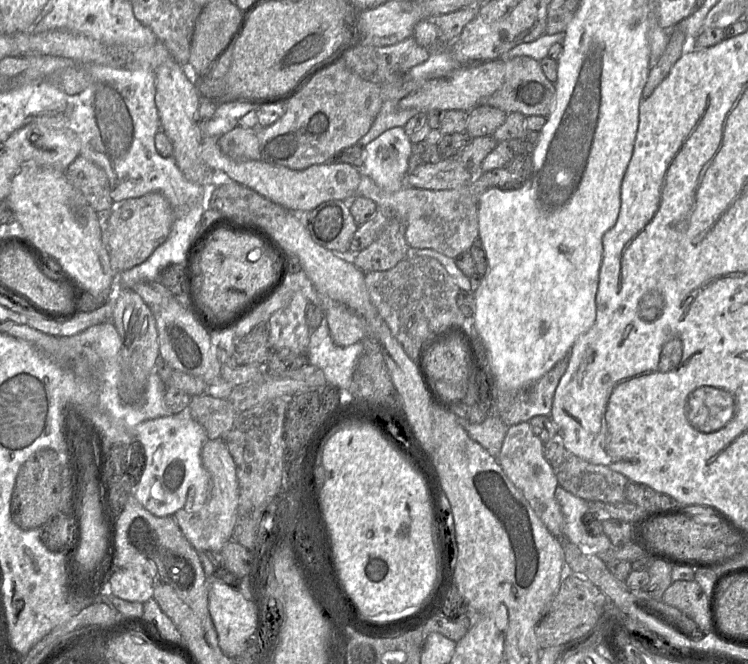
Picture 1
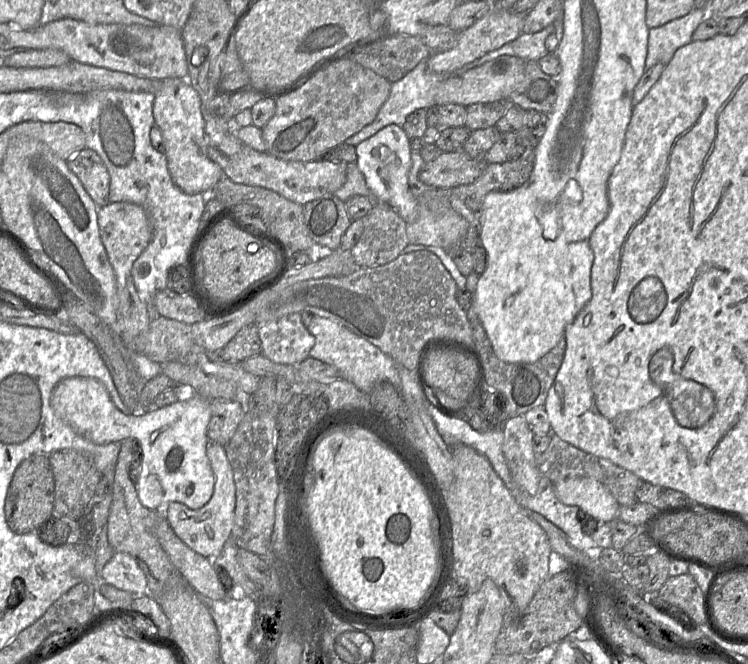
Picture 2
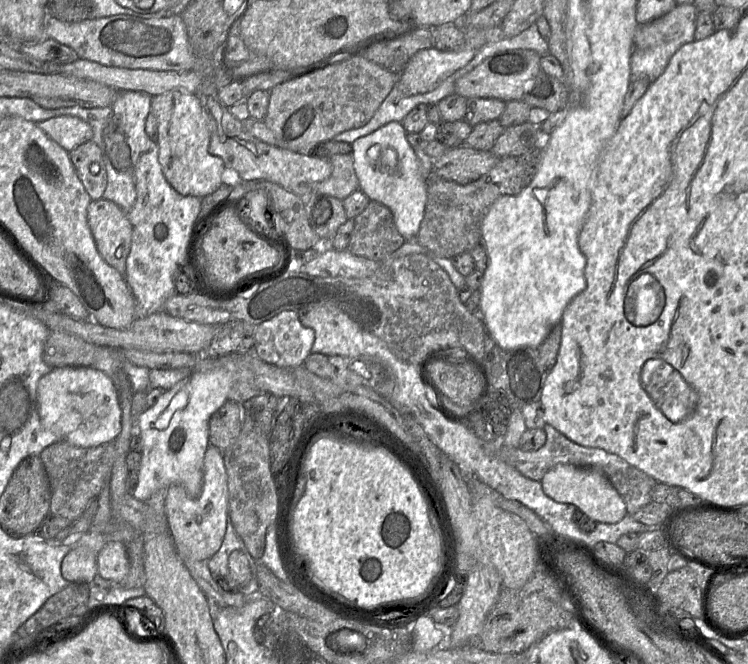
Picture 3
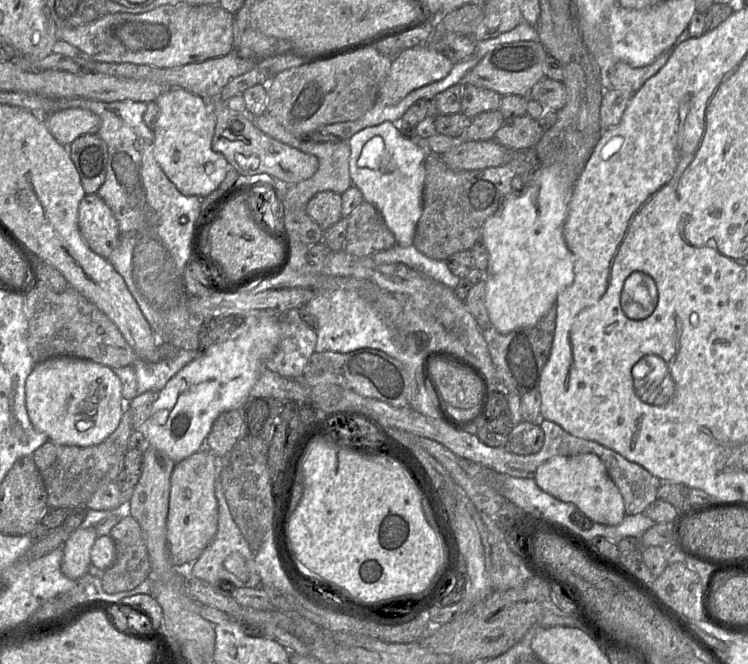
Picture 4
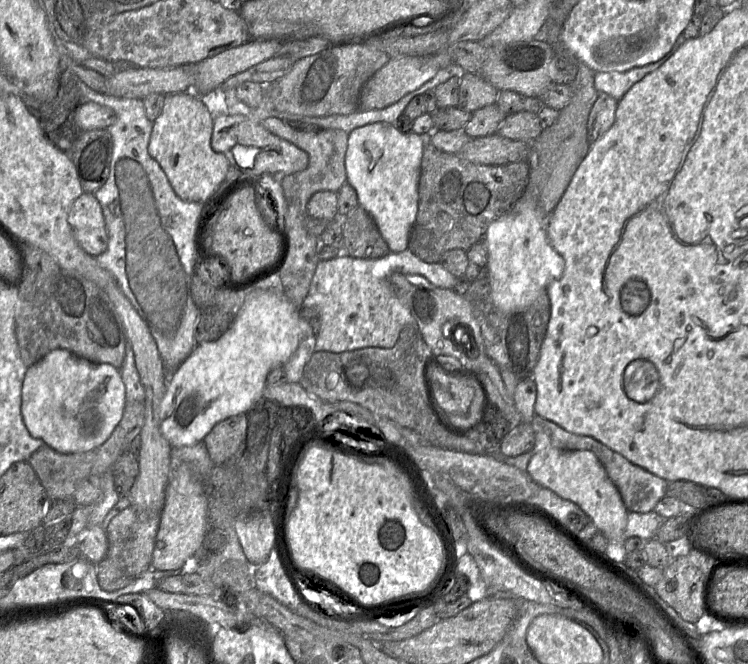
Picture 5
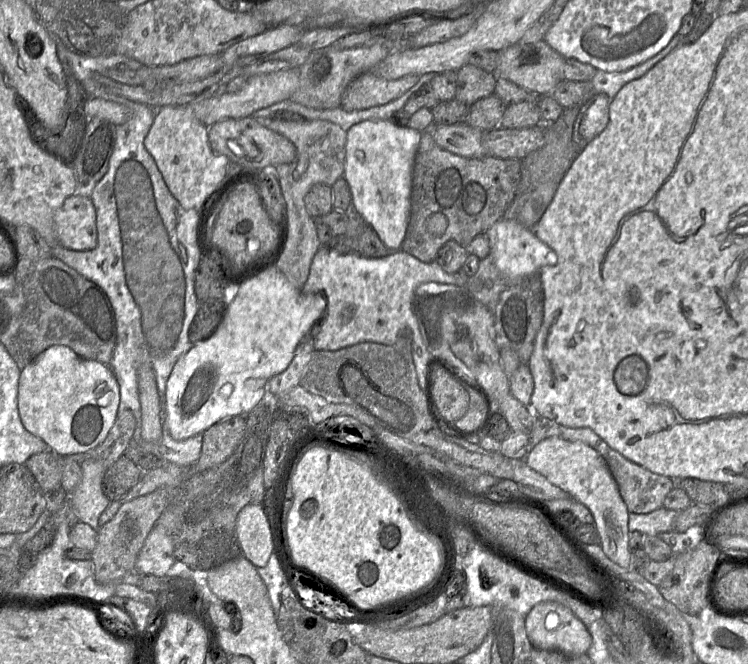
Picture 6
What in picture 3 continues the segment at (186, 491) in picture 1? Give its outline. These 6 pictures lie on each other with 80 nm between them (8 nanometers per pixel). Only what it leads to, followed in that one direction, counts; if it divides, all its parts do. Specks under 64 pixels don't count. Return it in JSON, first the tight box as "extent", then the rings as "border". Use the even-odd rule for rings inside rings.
{"extent":[37,366,235,501],"border":[[[82,366],[57,367],[44,375],[37,386],[38,412],[42,426],[56,434],[60,441],[77,447],[97,447],[114,442],[122,428],[122,409],[114,381],[104,372]],[[226,370],[192,372],[189,377],[164,391],[154,406],[137,418],[142,438],[142,461],[138,481],[132,489],[134,498],[147,501],[157,491],[181,485],[191,497],[198,497],[203,487],[203,464],[210,446],[209,421],[227,401],[235,375]]]}

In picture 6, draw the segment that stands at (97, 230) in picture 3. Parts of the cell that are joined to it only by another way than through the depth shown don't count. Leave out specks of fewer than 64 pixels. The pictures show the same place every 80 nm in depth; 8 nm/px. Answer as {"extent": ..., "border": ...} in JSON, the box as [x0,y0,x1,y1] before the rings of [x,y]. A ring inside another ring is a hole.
{"extent":[54,192,97,251],"border":[[[85,192],[69,196],[54,216],[58,244],[76,251],[92,250],[97,246],[96,210]]]}

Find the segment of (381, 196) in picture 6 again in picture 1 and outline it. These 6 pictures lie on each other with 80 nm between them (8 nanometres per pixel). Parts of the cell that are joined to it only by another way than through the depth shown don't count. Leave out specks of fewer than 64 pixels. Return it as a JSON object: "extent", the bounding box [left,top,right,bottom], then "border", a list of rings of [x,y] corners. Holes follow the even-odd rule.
{"extent":[362,127,412,192],"border":[[[403,127],[386,130],[364,146],[362,172],[386,192],[396,192],[406,185],[412,142]]]}

